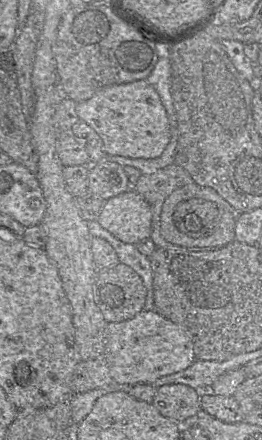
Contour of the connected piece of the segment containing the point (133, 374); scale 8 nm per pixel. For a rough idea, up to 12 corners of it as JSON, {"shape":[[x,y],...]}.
{"shape":[[155,310],[106,325],[115,383],[151,384],[195,360]]}

